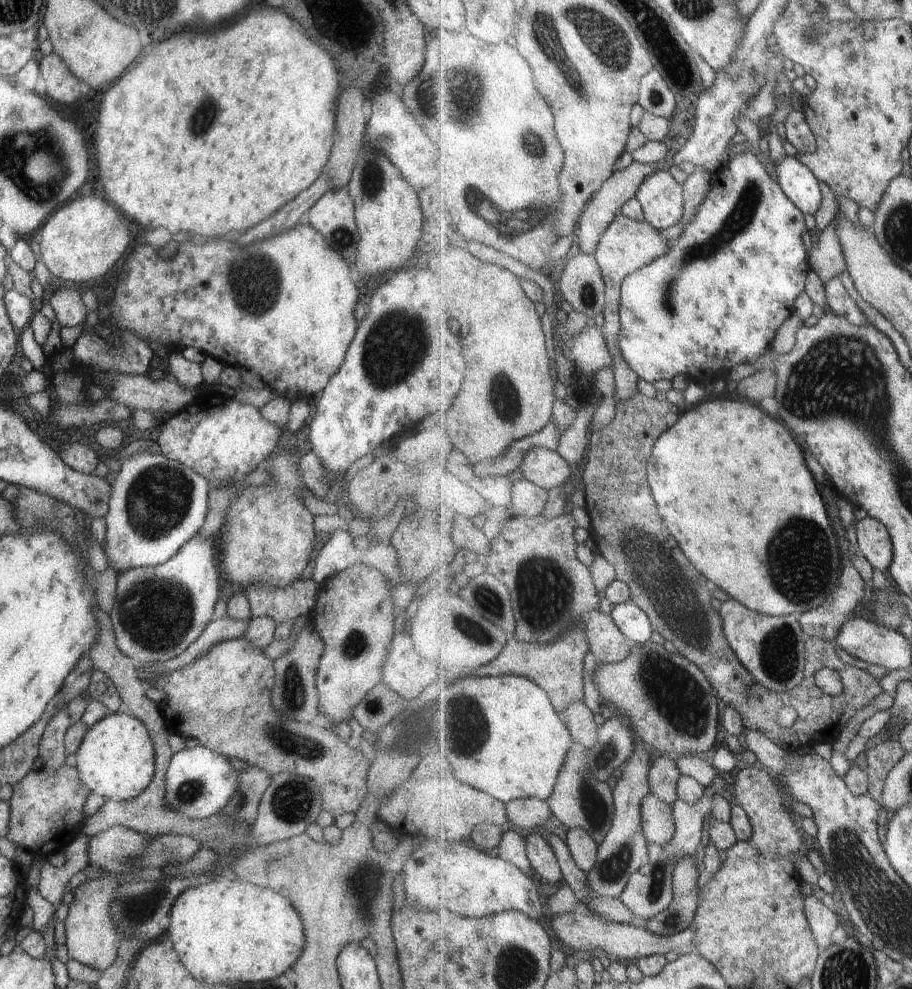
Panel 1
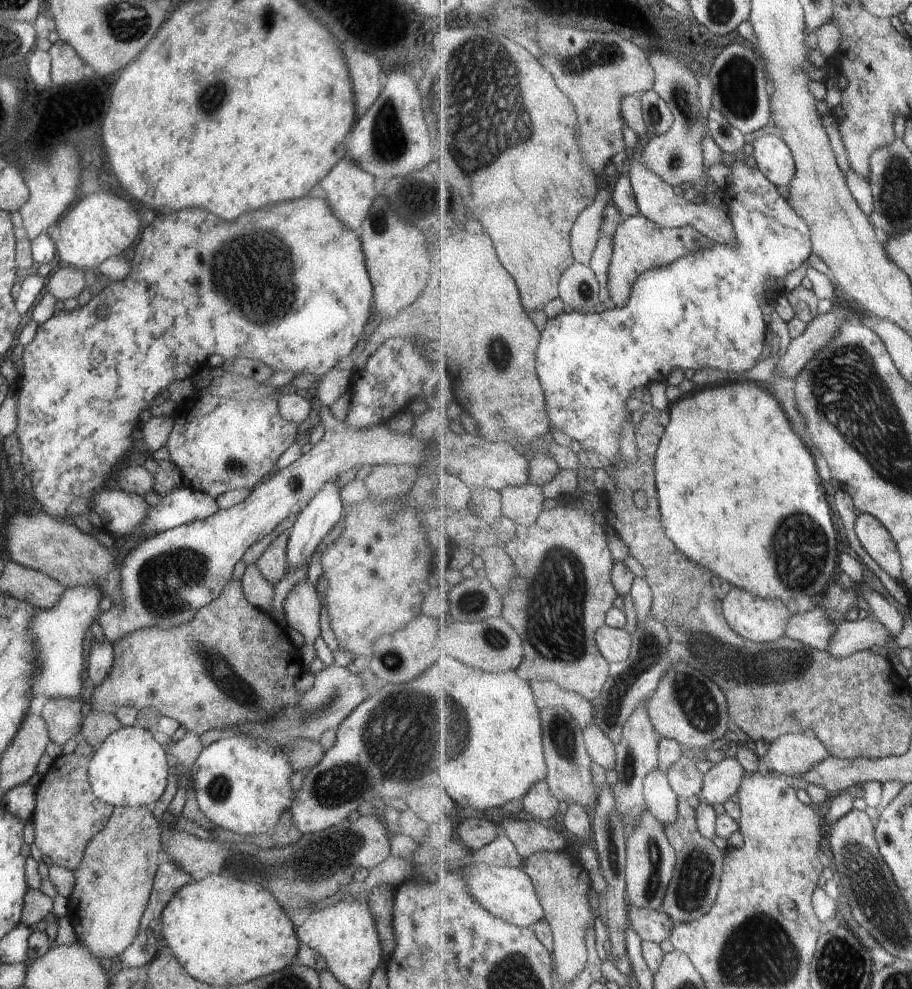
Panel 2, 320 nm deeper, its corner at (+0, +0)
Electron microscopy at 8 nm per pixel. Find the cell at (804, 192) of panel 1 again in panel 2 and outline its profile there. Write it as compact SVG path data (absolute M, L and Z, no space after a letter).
M777 132L755 135L751 142L757 167L777 186L790 186L797 175L797 164L790 146Z

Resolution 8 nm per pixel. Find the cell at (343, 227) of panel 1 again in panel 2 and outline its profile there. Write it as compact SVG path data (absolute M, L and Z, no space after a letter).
M344 155L318 182L325 192L324 199L328 207L340 220L340 223L343 223L343 226L350 231L358 231L362 220L369 213L372 200L378 196L373 185L373 178L372 174L361 170L347 155Z

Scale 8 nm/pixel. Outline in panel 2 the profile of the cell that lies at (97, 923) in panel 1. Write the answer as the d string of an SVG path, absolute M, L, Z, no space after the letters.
M112 807L112 813L108 816L107 822L104 824L103 828L99 829L85 845L82 859L78 864L78 867L74 872L74 887L72 888L71 894L68 896L66 915L71 921L71 926L73 927L74 933L76 934L77 942L83 944L87 947L93 956L99 958L112 959L118 956L120 952L123 952L135 938L138 922L140 921L142 910L146 907L150 890L152 887L153 877L155 871L157 870L158 864L162 859L161 856L161 841L160 841L160 822L161 820L155 819L151 814L151 811L147 807Z

